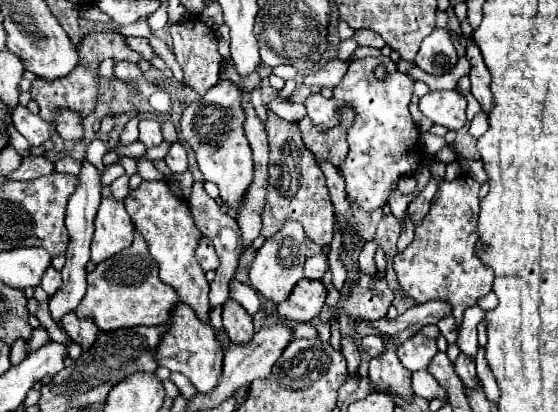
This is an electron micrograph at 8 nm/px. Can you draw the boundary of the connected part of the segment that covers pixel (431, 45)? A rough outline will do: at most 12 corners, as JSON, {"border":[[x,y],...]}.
{"border":[[436,28],[414,62],[434,76],[458,62],[450,32]]}

